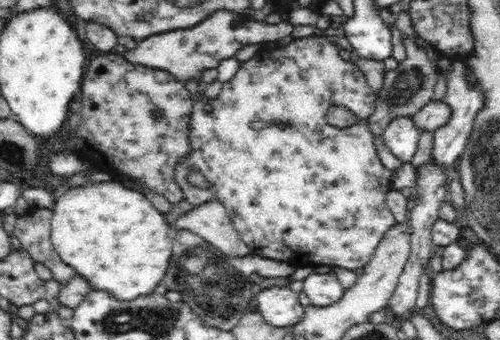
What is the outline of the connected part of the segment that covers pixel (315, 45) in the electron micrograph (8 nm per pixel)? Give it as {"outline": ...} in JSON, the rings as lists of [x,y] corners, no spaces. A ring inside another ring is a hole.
{"outline":[[[316,32],[312,36],[294,38],[284,47],[267,47],[259,49],[254,56],[243,61],[231,81],[223,83],[223,90],[218,97],[204,97],[195,102],[190,115],[190,154],[186,155],[174,169],[174,180],[182,188],[184,197],[191,205],[201,206],[205,202],[221,202],[231,218],[234,229],[241,241],[251,250],[251,255],[258,255],[279,262],[291,264],[291,267],[343,267],[357,269],[365,267],[371,261],[372,255],[385,237],[385,233],[396,225],[395,217],[385,202],[385,195],[391,190],[391,170],[387,169],[378,158],[377,147],[374,146],[374,133],[368,128],[368,117],[374,110],[375,93],[365,81],[353,61],[342,51],[337,51],[337,45],[325,35]],[[197,170],[203,173],[207,182],[205,189],[191,186],[187,181],[187,172]]]}

